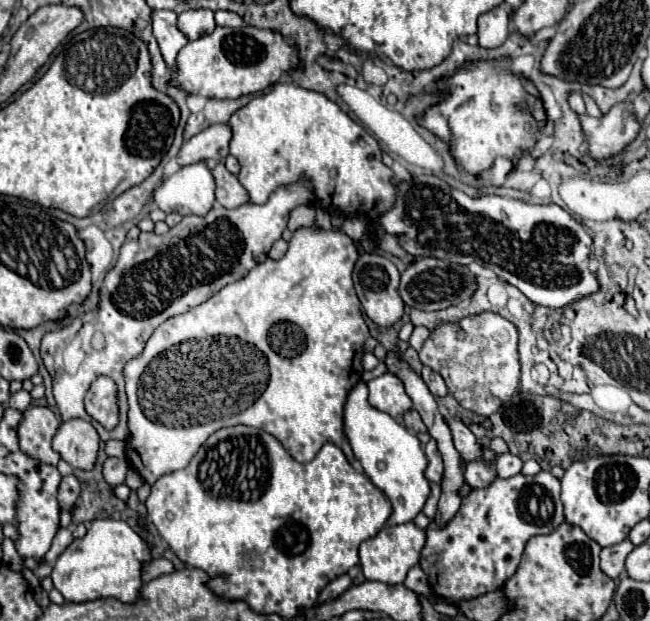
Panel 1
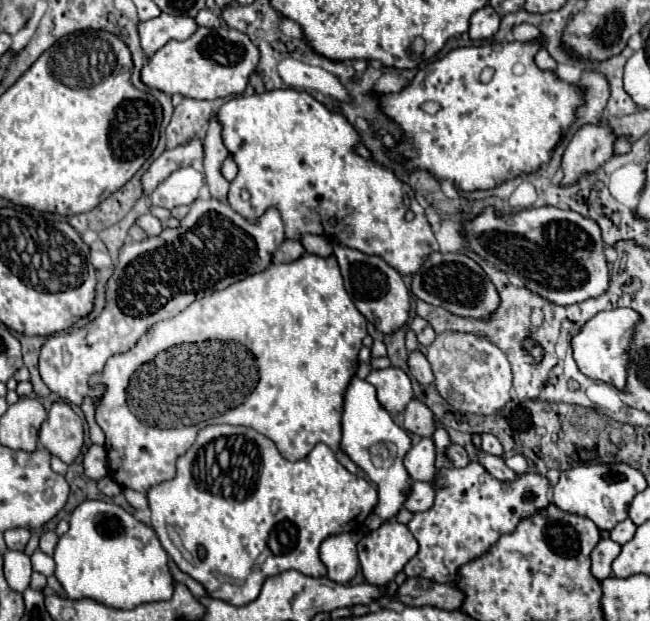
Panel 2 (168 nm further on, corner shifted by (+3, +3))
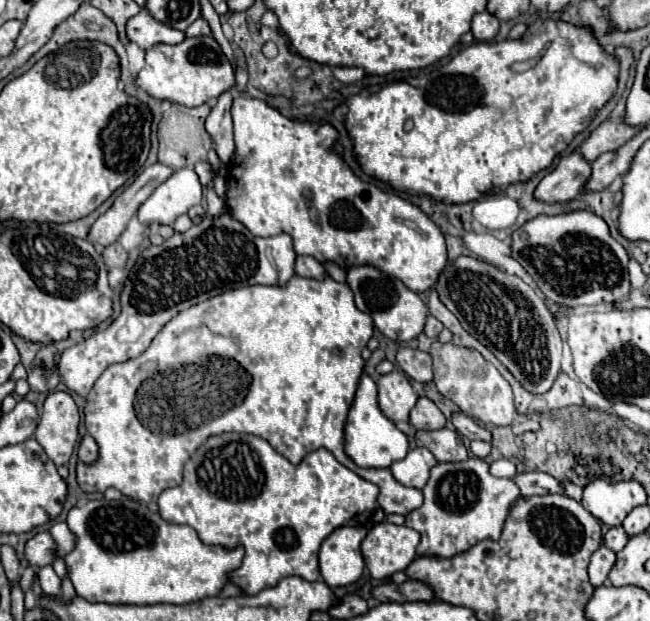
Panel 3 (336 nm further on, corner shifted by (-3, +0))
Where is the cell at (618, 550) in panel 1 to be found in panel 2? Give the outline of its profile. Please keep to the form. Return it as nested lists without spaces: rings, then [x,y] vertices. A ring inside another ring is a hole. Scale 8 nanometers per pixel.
[[[611,538],[599,540],[599,544],[591,552],[591,562],[593,562],[591,572],[593,572],[593,576],[599,578],[599,580],[605,580],[607,576],[611,576],[611,564],[619,556],[619,552],[621,552],[621,546],[617,542],[613,542]]]

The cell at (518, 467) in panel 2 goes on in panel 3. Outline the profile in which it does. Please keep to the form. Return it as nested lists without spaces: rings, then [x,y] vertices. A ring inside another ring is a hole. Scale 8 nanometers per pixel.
[[[499,459],[499,461],[493,461],[489,465],[489,471],[495,475],[495,477],[515,477],[515,465],[507,459]]]

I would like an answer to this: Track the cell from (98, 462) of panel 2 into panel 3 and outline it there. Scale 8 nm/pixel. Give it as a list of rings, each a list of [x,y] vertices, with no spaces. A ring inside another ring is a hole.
[[[83,435],[77,453],[79,453],[79,461],[93,463],[97,459],[97,443],[95,443],[95,439],[91,435]]]

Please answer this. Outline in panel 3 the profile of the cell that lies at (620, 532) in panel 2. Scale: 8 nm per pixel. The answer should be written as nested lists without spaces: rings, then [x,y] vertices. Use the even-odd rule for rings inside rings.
[[[611,527],[605,535],[603,535],[603,545],[609,547],[611,551],[621,551],[625,547],[625,543],[629,541],[627,533],[623,531],[623,527]]]

